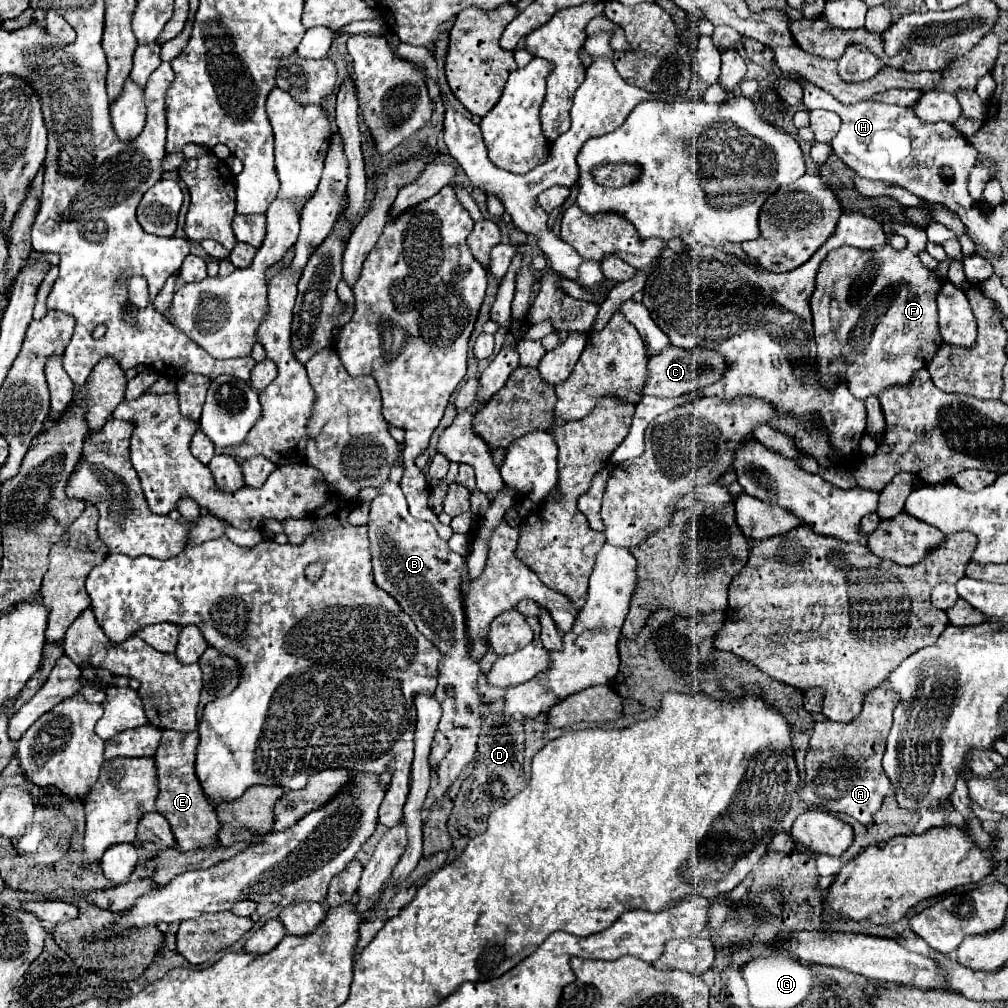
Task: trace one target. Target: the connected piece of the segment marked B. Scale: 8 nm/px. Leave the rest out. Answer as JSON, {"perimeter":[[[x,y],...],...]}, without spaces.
{"perimeter":[[[386,479],[384,485],[378,487],[380,495],[370,501],[370,521],[368,521],[368,541],[370,541],[370,555],[372,555],[372,567],[374,567],[374,581],[380,589],[390,593],[400,607],[412,617],[420,633],[430,639],[438,651],[442,653],[442,661],[438,663],[438,687],[436,687],[436,699],[442,705],[442,719],[438,725],[438,731],[442,731],[448,741],[450,749],[444,757],[444,761],[438,767],[438,785],[444,789],[444,793],[450,789],[450,785],[458,779],[462,769],[474,759],[476,753],[476,741],[480,735],[480,691],[478,691],[478,663],[468,653],[468,637],[466,637],[466,623],[464,623],[464,611],[462,611],[462,577],[466,573],[466,559],[460,553],[454,553],[444,539],[438,537],[436,529],[428,521],[420,521],[410,515],[406,497],[398,483]]]}

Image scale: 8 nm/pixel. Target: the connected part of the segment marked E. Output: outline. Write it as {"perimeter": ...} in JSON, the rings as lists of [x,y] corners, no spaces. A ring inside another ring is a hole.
{"perimeter":[[[164,729],[154,757],[158,769],[158,789],[160,789],[156,799],[156,811],[162,813],[170,823],[170,829],[180,849],[196,849],[200,845],[212,845],[212,841],[216,841],[216,833],[220,827],[216,811],[210,805],[196,777],[194,765],[196,765],[198,741],[200,741],[198,731],[184,733],[184,731]]]}

